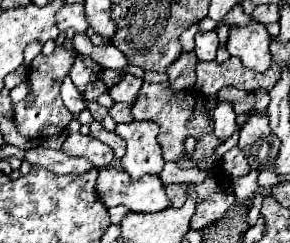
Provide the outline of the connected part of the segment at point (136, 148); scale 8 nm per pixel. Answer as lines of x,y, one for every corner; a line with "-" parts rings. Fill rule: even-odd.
131,121
117,125
115,133
127,141
127,151
121,157
121,167
131,175
131,179
139,179
145,173
159,175
163,169
161,147
157,143
159,125
153,121

